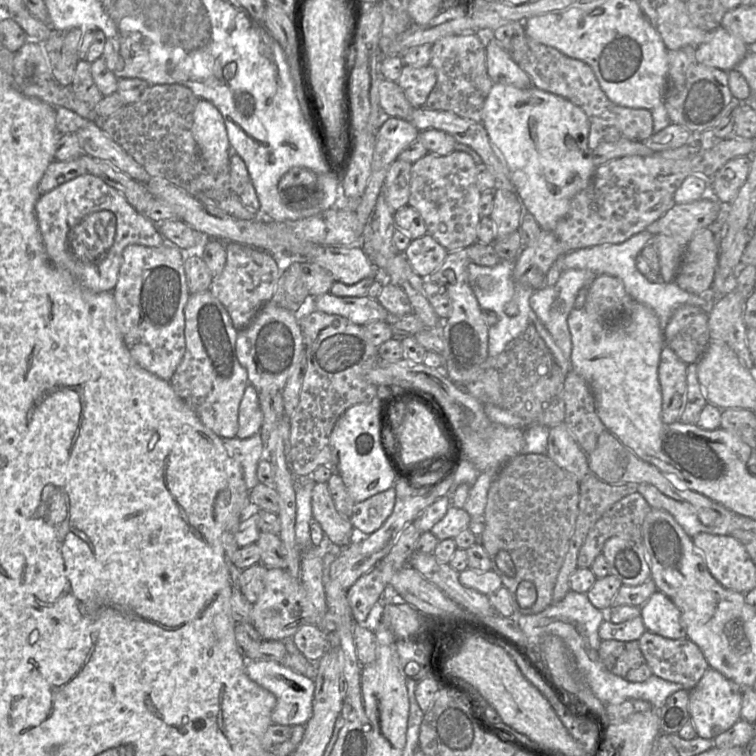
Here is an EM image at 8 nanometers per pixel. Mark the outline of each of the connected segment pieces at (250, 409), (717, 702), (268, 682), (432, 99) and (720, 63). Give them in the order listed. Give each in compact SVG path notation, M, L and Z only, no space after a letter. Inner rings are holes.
M249 384L244 391L239 406L238 439L247 439L260 431L263 413L259 403L259 392Z
M708 668L693 689L690 690L689 713L697 736L714 739L741 719L743 688L719 671Z
M246 660L245 670L252 681L276 697L277 702L271 714L274 725L305 725L309 721L313 714L314 679L274 661Z
M476 33L448 35L431 44L430 49L429 65L435 69L437 81L424 107L481 122L484 103L494 82L487 72L486 50L480 38Z
M719 26L696 48L695 58L700 64L730 71L735 69L750 49L742 39Z

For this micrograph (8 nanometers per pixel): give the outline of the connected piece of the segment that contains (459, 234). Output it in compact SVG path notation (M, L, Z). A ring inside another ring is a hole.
M453 151L448 155L426 154L411 165L410 194L408 206L415 208L422 216L427 234L431 235L450 253L474 244L477 241L480 214L481 192L476 183L476 164L473 158L462 151Z

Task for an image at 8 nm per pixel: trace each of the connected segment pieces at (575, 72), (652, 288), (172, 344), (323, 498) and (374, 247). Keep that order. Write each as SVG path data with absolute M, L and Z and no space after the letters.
M527 37L518 65L529 75L532 86L561 96L583 110L589 122L588 147L590 151L604 142L620 140L642 142L654 133L651 111L628 108L610 101L601 89L593 70L586 63Z
M644 230L621 243L606 243L598 246L576 249L558 258L561 272L566 269L588 269L595 274L608 274L619 278L627 292L634 300L648 305L657 315L660 327L664 330L675 311L684 304L711 307L709 295L696 295L681 289L674 281L654 283L647 279L636 266L636 258L643 247L652 239L652 235Z
M165 241L157 247L129 245L123 252L118 280L112 291L118 326L132 358L143 369L166 381L170 381L185 352L184 308L191 295L184 269L186 256L186 252Z
M315 483L311 497L313 520L320 524L327 541L338 547L353 543L354 527L349 517L337 511L327 483Z
M381 193L374 207L373 218L366 226L363 236L359 241L359 246L363 248L370 260L379 269L379 279L382 280L383 283L391 282L401 285L410 299L412 312L422 320L427 328L435 328L442 320L437 316L426 296L424 288L425 278L418 275L412 269L404 252L397 252L394 248L392 242L393 233L396 230L393 218L394 212L396 211L388 207L385 197L383 193Z

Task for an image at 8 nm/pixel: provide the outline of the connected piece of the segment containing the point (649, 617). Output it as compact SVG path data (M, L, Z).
M657 590L640 608L647 631L671 639L686 637L681 612L664 593Z

